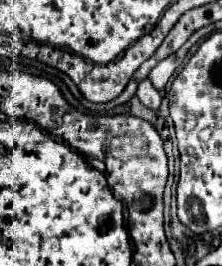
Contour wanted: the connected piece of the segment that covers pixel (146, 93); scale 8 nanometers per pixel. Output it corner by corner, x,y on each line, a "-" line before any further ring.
143,79
143,81
139,83
139,87
137,87
137,97
139,97
139,101
141,101
145,107
149,107
149,109
153,109
153,111
157,111
159,105
161,105
161,95
159,95
159,91
153,87
153,83
149,83
149,79

